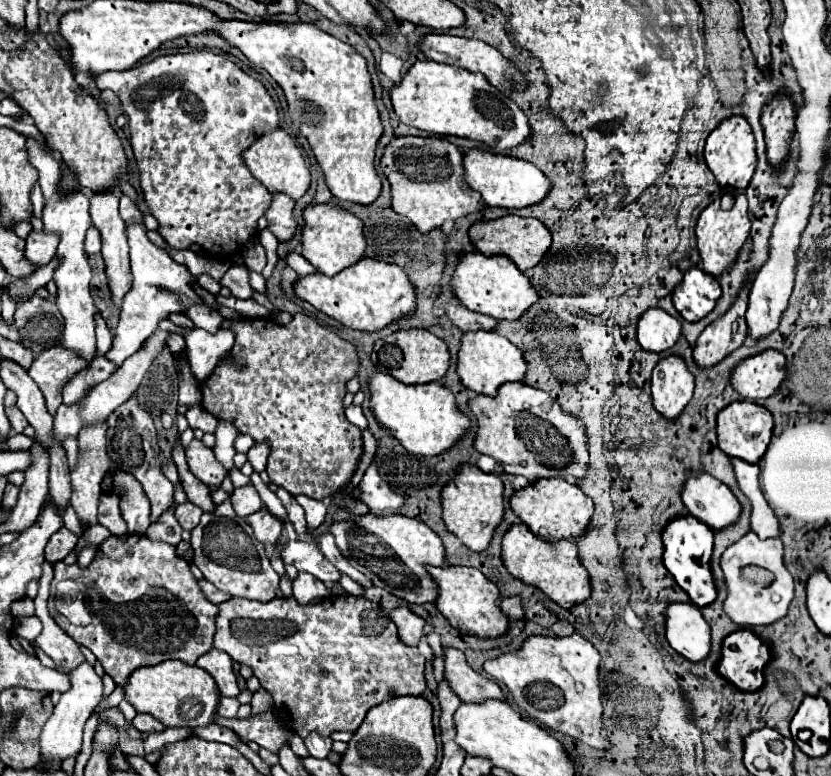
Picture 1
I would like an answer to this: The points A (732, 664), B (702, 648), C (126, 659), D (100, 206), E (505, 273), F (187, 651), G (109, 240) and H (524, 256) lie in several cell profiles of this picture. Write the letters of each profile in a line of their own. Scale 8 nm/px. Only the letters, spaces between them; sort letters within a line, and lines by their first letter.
A
B
C F
D G
E
H

